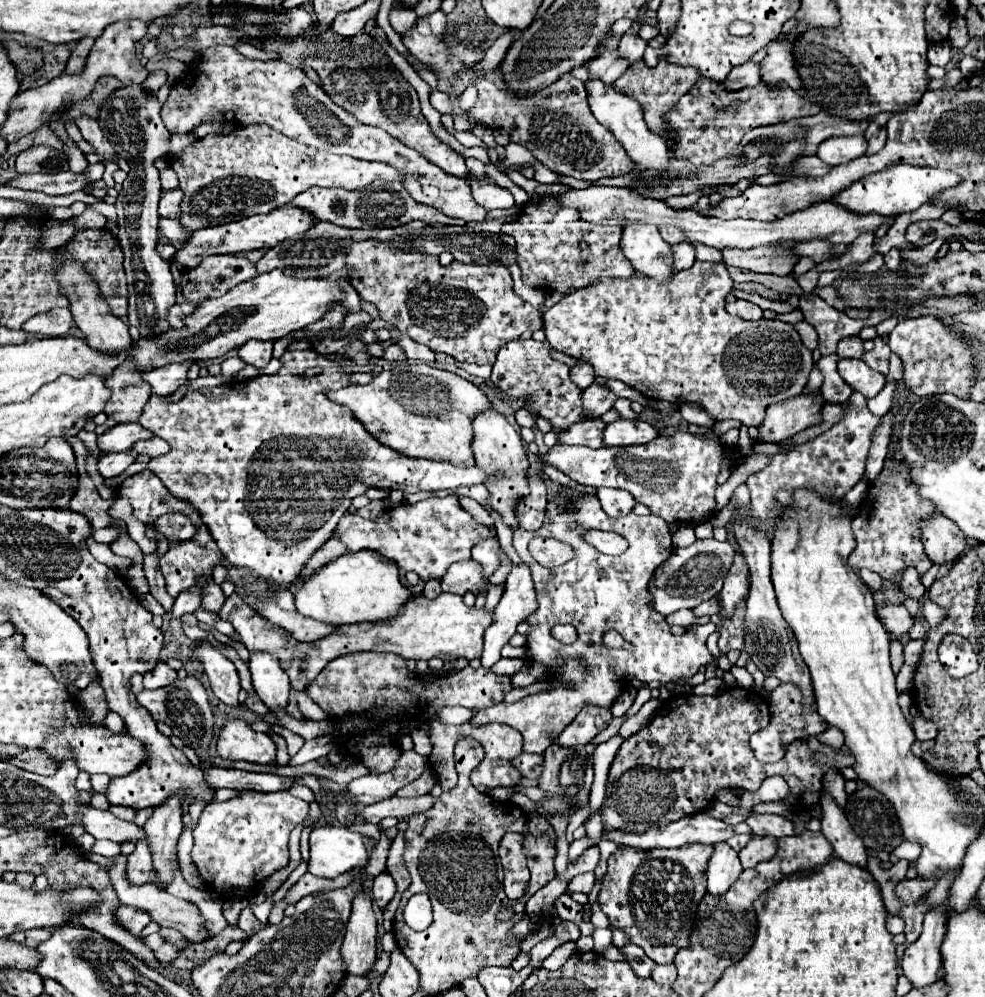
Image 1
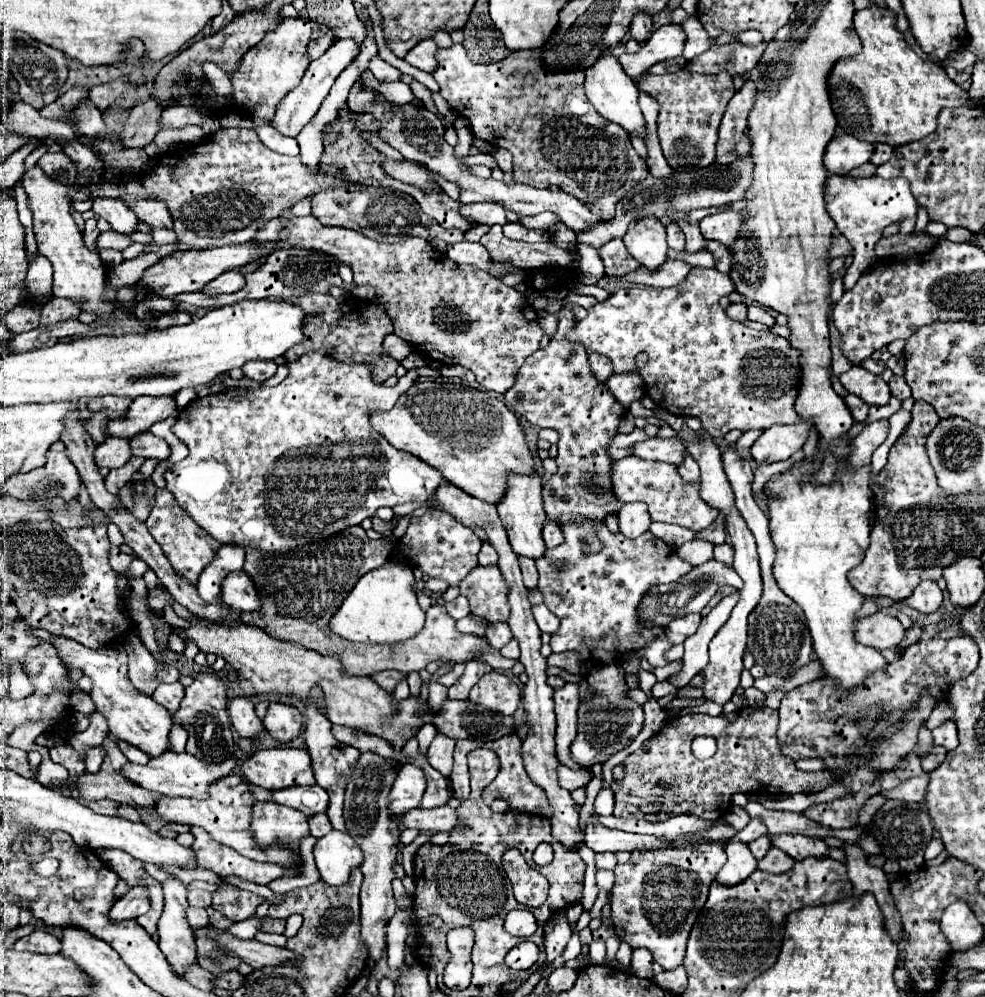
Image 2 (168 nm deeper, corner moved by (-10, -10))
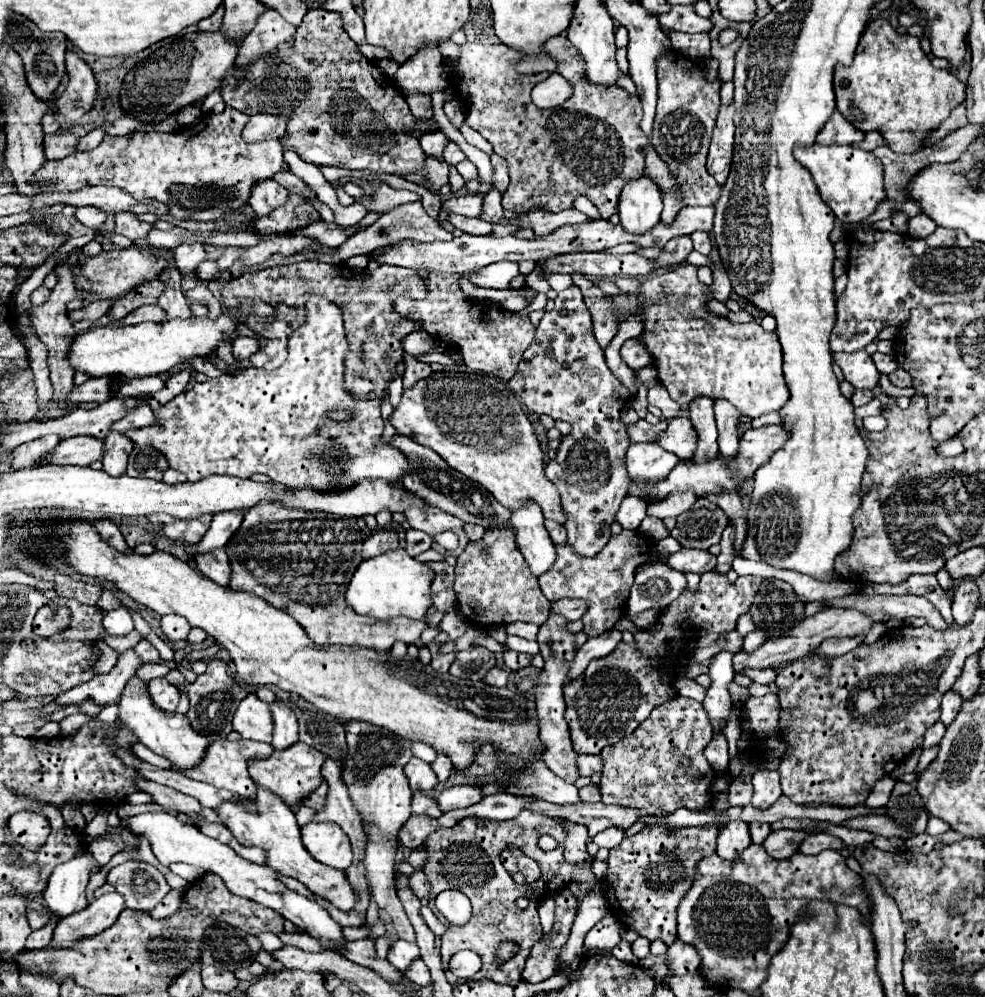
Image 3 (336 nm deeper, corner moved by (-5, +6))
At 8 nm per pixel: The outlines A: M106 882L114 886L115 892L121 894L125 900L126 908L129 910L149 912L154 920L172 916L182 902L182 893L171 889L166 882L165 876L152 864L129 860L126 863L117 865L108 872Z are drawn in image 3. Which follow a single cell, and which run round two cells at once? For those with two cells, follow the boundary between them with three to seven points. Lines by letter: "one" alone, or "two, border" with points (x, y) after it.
A: two, border (170, 888), (159, 901), (149, 913)

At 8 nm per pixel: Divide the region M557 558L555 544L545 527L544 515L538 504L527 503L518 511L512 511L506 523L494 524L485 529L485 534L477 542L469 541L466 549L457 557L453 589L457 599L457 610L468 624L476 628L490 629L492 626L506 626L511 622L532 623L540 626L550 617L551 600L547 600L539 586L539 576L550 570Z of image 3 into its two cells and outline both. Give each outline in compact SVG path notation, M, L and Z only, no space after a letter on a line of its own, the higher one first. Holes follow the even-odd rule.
M534 503L522 505L518 511L512 511L509 522L512 523L515 529L516 544L522 554L523 560L527 564L527 568L532 572L533 576L539 578L547 570L550 570L557 558L556 547L546 531L545 519L541 509L538 507L538 504Z
M511 522L494 524L485 529L482 538L477 542L469 541L457 559L453 589L457 610L468 624L490 629L519 620L540 626L550 617L552 602L546 599L538 578L527 568L516 544L515 529Z

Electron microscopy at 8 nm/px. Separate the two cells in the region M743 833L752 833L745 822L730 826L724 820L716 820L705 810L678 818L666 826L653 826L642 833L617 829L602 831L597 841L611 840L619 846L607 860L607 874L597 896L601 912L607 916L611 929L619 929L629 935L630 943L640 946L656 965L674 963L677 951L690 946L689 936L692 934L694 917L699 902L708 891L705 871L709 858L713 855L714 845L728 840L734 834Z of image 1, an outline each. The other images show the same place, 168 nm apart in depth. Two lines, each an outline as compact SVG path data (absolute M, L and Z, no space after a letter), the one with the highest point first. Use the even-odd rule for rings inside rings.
M706 811L697 812L683 818L678 818L675 822L670 822L666 826L653 826L650 830L642 833L626 832L625 830L609 829L602 831L597 841L611 840L619 847L630 847L641 850L651 850L653 848L678 848L679 846L700 843L717 845L721 841L726 841L734 834L752 833L750 826L745 822L730 826L724 820L716 820Z
M700 843L678 848L657 847L651 850L617 848L607 860L607 874L602 880L601 891L597 896L601 912L607 916L611 929L619 929L629 935L630 943L640 946L656 965L674 963L677 951L690 946L689 936L692 934L694 917L699 902L708 891L705 871L713 852L714 845Z

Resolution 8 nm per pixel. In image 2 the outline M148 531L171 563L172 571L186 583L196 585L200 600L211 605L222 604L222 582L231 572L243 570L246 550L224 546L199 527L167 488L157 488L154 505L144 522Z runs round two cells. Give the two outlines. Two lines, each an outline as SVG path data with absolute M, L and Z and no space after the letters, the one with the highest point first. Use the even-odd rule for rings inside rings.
M156 487L154 505L144 523L158 546L162 548L163 555L171 563L172 571L186 583L196 585L205 567L209 566L217 555L221 544L191 519L189 513L179 506L167 488Z
M221 545L211 564L205 567L196 583L200 600L211 605L222 604L222 582L231 572L243 570L246 550Z

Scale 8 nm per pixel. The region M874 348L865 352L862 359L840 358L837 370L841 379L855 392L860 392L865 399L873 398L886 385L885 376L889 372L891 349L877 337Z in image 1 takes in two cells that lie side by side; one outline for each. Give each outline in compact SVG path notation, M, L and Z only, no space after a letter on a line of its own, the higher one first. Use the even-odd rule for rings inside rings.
M877 337L874 339L874 348L870 352L865 352L862 357L863 362L867 363L870 368L887 376L889 372L889 355L891 355L891 349L889 345L883 342L883 339Z
M840 358L837 370L841 379L865 399L877 396L886 385L885 375L875 372L863 359Z

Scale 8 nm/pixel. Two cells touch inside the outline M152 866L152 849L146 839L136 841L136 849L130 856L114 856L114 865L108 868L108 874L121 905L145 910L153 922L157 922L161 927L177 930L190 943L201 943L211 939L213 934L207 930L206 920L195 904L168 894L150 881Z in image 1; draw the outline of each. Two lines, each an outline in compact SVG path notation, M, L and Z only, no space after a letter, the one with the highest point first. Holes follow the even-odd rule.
M146 839L136 841L136 849L126 857L126 875L136 885L144 885L150 881L152 871L152 849Z
M123 854L114 856L114 865L108 868L110 883L113 885L114 893L117 893L121 905L134 906L134 909L145 910L153 922L157 922L161 927L177 930L190 943L205 942L213 937L213 934L207 930L206 920L201 915L201 911L192 902L186 902L186 900L168 894L151 881L144 885L131 883L128 880L128 875L126 875L126 860L127 858Z

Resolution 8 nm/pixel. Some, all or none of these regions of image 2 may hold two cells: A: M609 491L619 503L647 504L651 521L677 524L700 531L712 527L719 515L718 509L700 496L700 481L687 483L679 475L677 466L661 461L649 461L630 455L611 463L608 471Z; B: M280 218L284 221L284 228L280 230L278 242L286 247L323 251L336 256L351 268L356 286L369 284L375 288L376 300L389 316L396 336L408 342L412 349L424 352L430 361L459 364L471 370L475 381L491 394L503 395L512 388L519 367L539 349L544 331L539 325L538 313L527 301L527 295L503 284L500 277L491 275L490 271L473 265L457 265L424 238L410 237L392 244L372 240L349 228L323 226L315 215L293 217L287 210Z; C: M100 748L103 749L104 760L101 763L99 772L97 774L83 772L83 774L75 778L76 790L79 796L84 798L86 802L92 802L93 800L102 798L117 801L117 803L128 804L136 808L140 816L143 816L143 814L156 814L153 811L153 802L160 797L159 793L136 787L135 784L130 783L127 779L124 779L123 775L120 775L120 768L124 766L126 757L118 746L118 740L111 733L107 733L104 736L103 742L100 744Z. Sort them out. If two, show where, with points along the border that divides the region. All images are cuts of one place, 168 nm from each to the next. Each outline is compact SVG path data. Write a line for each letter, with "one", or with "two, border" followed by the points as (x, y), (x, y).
A: one
B: one
C: one

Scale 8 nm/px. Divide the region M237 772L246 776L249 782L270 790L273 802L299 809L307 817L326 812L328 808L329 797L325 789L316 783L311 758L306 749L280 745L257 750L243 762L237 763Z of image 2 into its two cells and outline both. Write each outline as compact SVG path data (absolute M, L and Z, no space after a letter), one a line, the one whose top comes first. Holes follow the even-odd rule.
M286 745L251 753L237 763L237 772L246 776L249 782L270 791L316 784L307 750Z
M317 783L311 786L299 785L271 790L273 802L299 809L307 817L326 812L329 797Z

